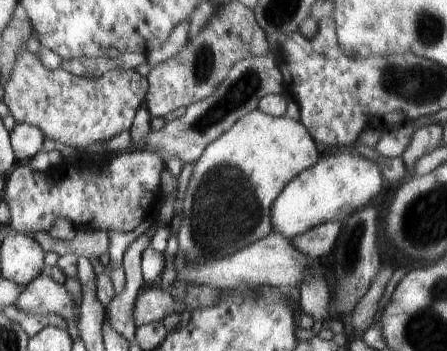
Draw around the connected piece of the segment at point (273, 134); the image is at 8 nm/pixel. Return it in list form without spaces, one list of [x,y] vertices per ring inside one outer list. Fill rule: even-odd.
[[[258,109],[240,117],[229,131],[205,147],[203,155],[193,165],[185,199],[180,199],[177,207],[182,212],[177,229],[178,257],[181,260],[187,259],[189,263],[225,259],[273,232],[273,202],[291,179],[319,161],[321,155],[316,145],[309,131],[298,120],[287,119],[285,116],[273,117]]]

